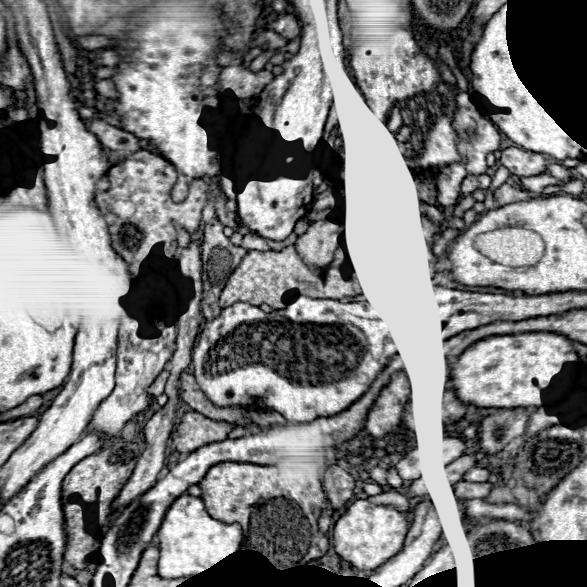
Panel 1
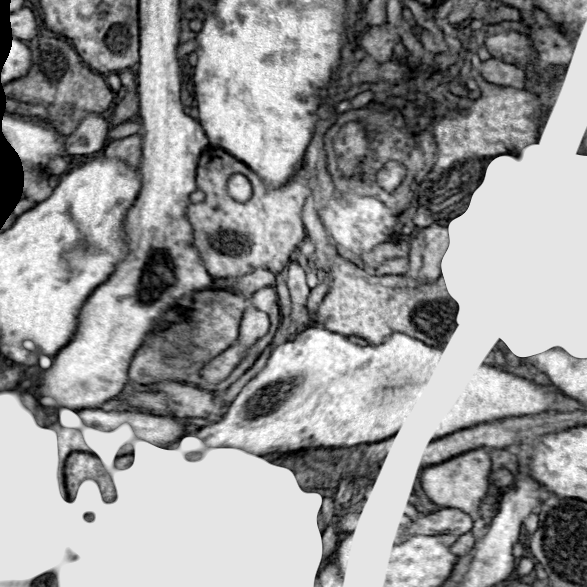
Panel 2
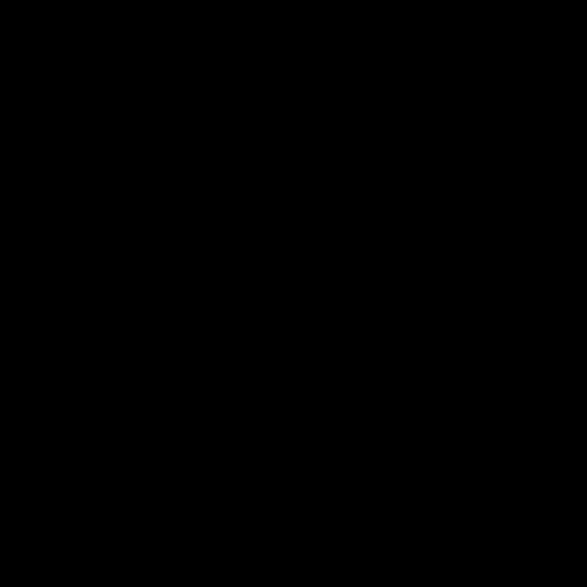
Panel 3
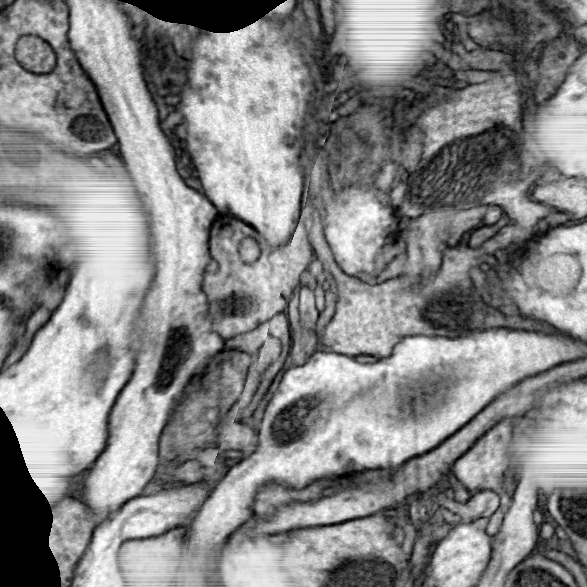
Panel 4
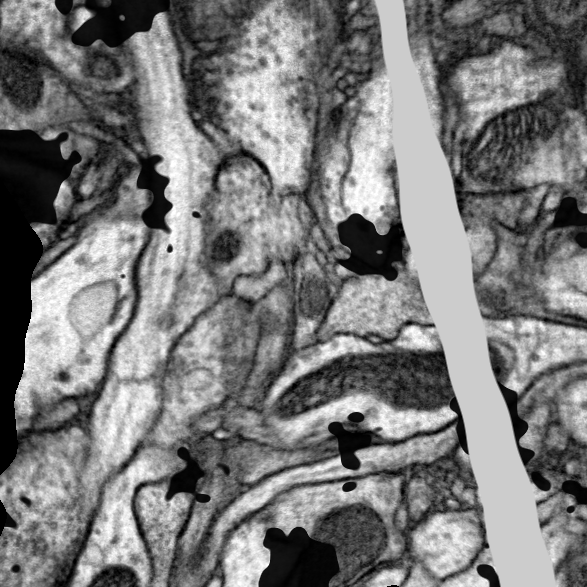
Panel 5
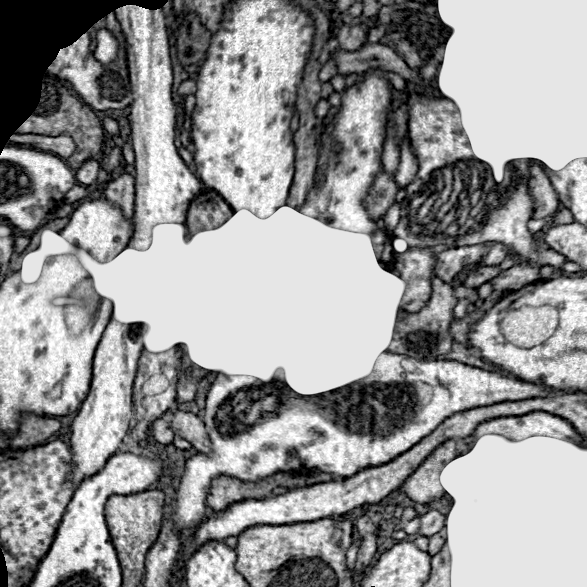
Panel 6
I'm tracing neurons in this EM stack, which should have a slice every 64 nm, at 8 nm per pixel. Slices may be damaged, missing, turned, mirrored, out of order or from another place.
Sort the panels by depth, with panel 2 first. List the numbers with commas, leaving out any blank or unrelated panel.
2, 4, 6, 5, 1

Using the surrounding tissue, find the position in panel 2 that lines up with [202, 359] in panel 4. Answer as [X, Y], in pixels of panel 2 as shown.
[187, 291]

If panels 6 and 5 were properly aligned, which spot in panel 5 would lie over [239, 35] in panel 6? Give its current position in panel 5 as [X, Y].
[257, 20]

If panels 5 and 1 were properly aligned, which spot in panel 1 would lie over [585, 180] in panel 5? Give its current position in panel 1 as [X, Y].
[494, 164]

